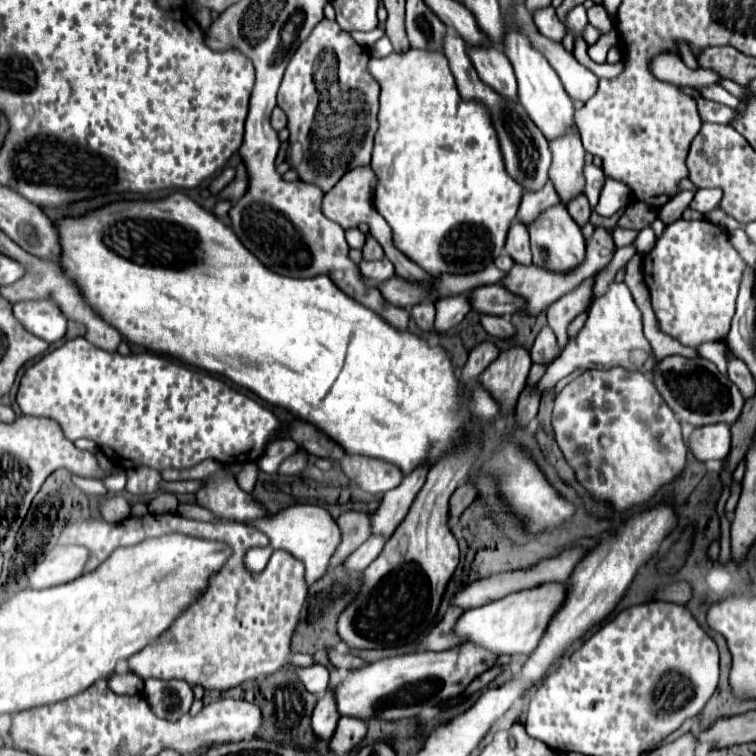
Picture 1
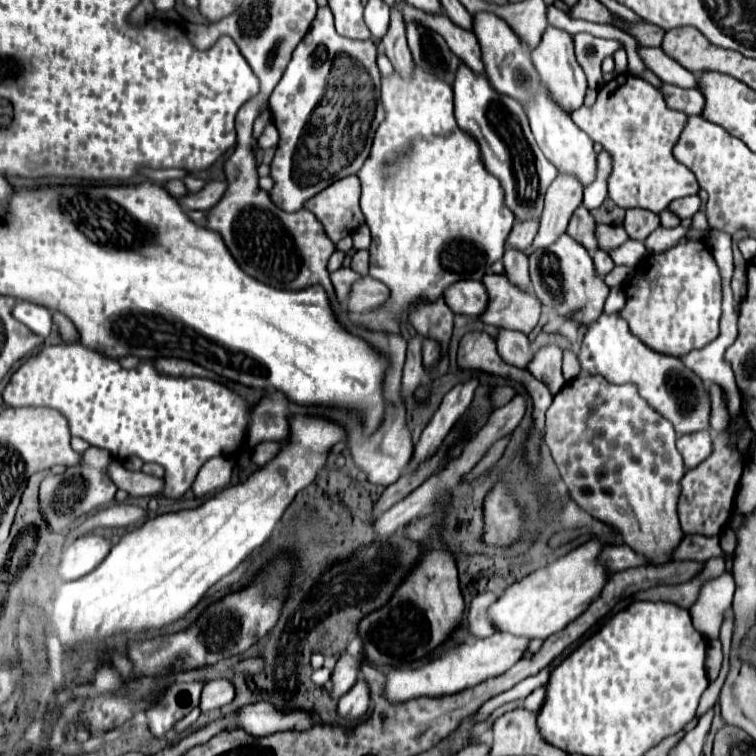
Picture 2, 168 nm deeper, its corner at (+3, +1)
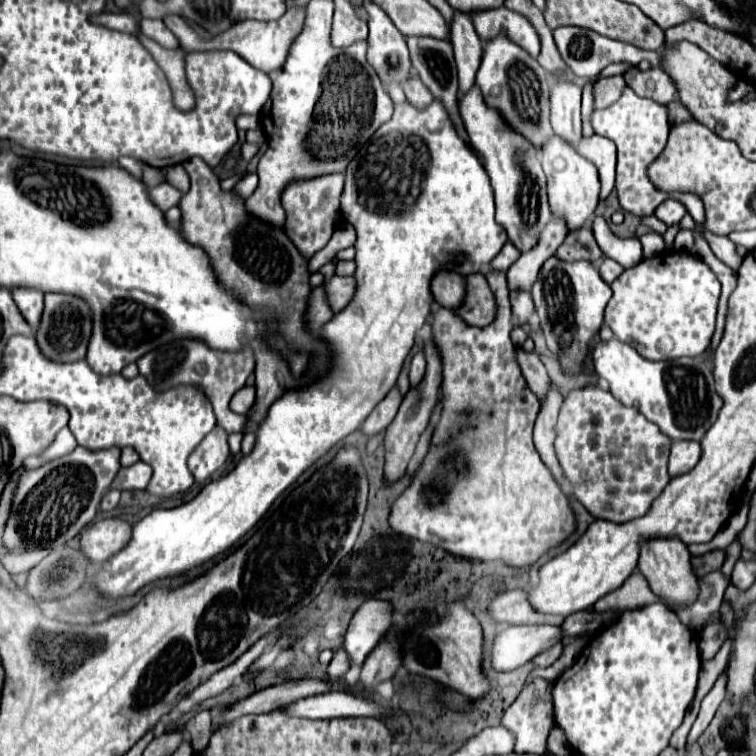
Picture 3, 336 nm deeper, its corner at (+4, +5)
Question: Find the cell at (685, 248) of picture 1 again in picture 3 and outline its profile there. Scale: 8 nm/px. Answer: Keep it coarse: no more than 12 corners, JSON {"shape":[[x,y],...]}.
{"shape":[[662,252],[612,284],[604,324],[650,360],[700,356],[720,282]]}

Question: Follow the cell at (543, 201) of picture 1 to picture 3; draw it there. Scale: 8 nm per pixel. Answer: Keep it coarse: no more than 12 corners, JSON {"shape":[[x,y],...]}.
{"shape":[[506,242],[492,260],[490,270],[506,272],[520,252]]}

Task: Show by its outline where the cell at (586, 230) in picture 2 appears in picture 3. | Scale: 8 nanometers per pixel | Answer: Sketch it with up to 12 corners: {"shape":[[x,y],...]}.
{"shape":[[588,226],[568,234],[554,256],[596,262],[602,250]]}

